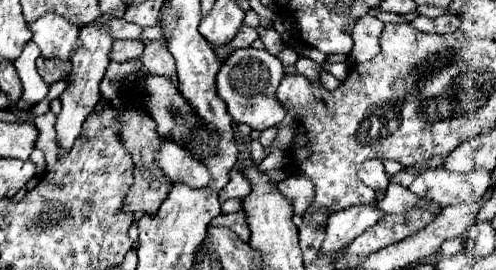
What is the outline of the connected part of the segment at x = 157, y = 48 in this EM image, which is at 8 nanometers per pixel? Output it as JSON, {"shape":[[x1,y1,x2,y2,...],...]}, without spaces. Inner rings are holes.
{"shape":[[164,36,162,40,144,40,144,56,140,74,156,74,156,76,166,76,178,86,178,74,176,74,176,62,172,54,168,52,168,38]]}

